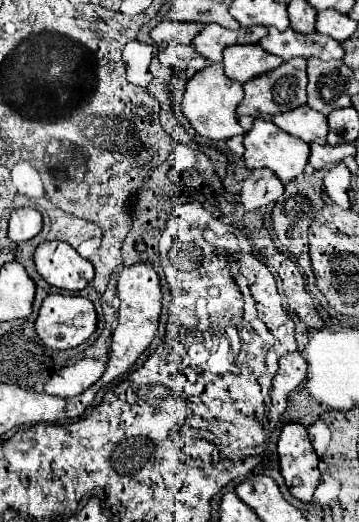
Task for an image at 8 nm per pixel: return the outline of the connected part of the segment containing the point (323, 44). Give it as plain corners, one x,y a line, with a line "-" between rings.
269,29
269,33
259,41
259,45
273,53
287,59
293,57
317,57
323,61
331,61
331,59
343,59
343,49
341,45
331,39
331,37
323,37
321,33
313,31
309,35
301,35
295,33
293,29
287,31
277,31
277,29

